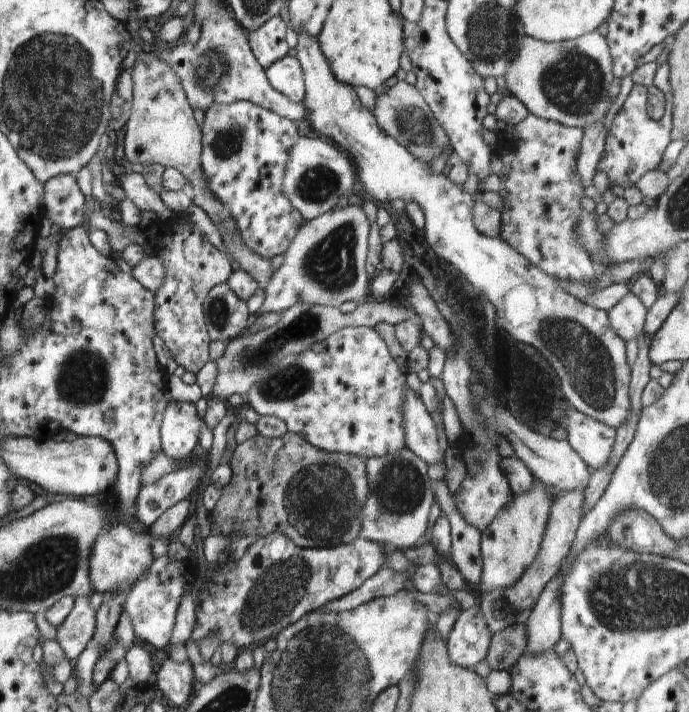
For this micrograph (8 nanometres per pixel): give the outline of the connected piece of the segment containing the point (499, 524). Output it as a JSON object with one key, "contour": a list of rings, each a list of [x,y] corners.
{"contour":[[[535,482],[530,490],[522,494],[513,494],[513,499],[509,504],[481,532],[483,576],[479,584],[478,595],[489,593],[489,590],[512,586],[534,562],[546,530],[553,499],[549,488],[541,482]]]}

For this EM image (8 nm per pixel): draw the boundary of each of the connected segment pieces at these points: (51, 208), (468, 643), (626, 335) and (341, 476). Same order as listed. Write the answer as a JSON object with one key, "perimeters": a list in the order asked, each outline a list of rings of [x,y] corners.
{"perimeters":[[[[62,173],[53,176],[43,184],[43,191],[45,216],[52,220],[54,231],[62,233],[82,224],[83,216],[85,215],[85,195],[76,182],[74,175]]],[[[478,603],[461,609],[446,640],[450,662],[464,668],[476,666],[485,659],[492,635]]],[[[628,291],[609,312],[609,323],[625,341],[643,332],[648,309],[632,291]]],[[[288,431],[284,436],[275,439],[266,438],[257,432],[250,439],[236,446],[229,464],[233,472],[231,481],[221,489],[220,498],[213,510],[209,512],[208,519],[210,522],[213,521],[220,528],[221,533],[228,538],[233,534],[233,530],[236,529],[240,530],[242,534],[252,537],[265,537],[267,534],[279,532],[290,538],[296,546],[305,549],[348,544],[359,536],[361,529],[361,508],[365,505],[369,491],[369,482],[366,476],[366,461],[367,459],[364,457],[350,453],[331,453],[320,450],[312,446],[301,434],[294,434],[292,431]]]]}

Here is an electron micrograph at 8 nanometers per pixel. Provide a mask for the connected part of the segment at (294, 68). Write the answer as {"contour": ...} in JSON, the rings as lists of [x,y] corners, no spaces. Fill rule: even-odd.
{"contour":[[[286,55],[265,70],[268,82],[274,90],[284,94],[293,103],[305,99],[305,78],[303,68],[295,56]]]}

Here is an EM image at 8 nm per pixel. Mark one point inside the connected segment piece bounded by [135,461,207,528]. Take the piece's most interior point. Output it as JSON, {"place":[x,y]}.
{"place":[152,500]}

